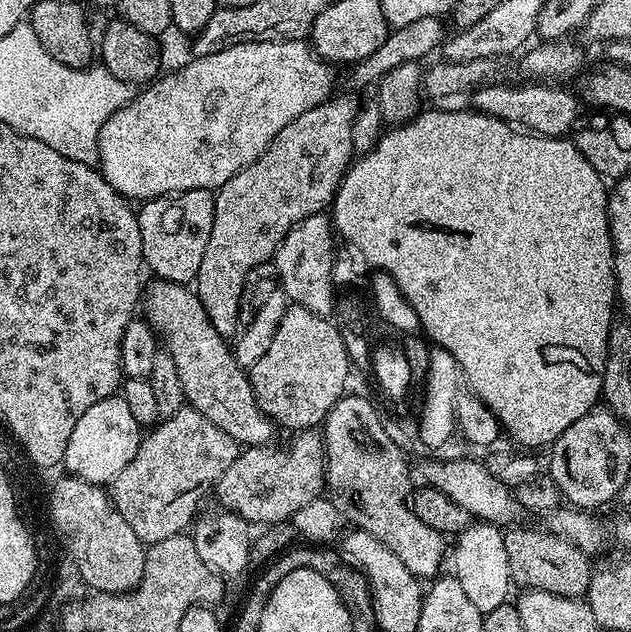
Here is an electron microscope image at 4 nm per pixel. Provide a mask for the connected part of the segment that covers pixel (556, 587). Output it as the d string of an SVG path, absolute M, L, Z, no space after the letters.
M510 526L504 532L504 546L508 550L508 570L510 579L519 589L532 592L547 592L561 596L585 597L590 589L592 567L585 551L557 536L555 532L542 528L522 528Z

